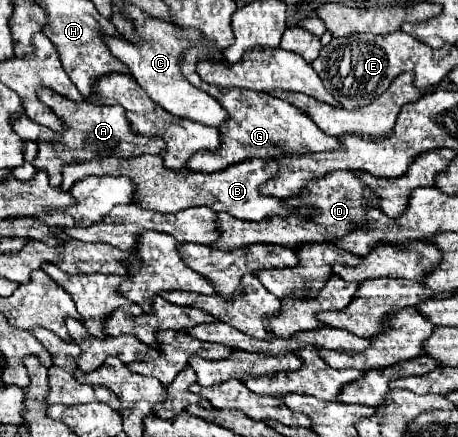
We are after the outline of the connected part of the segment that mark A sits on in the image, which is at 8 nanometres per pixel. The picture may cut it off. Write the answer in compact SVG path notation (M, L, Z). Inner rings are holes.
M39 89L39 99L51 107L51 111L65 121L65 131L61 133L59 143L39 143L39 155L35 157L35 169L43 169L49 173L49 185L61 189L61 171L67 163L83 163L103 157L139 157L143 153L163 155L167 143L161 137L135 135L131 131L131 123L127 123L127 115L123 107L107 107L95 103L75 103L51 89Z

